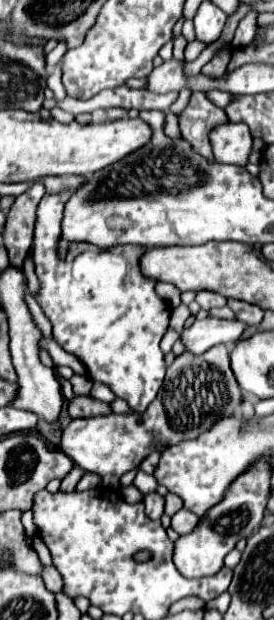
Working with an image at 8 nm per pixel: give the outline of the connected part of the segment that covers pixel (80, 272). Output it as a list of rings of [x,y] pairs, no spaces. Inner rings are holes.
[[[63,191],[57,195],[45,195],[37,209],[33,263],[35,263],[35,273],[39,279],[39,291],[35,299],[39,307],[43,309],[45,317],[51,321],[53,339],[59,343],[59,347],[63,347],[67,353],[75,355],[81,363],[85,363],[89,379],[107,385],[119,399],[125,399],[133,411],[141,413],[155,399],[163,383],[163,377],[165,377],[165,361],[163,361],[165,355],[159,343],[169,327],[169,307],[155,293],[155,281],[145,279],[141,275],[139,255],[143,253],[143,249],[137,245],[109,249],[111,255],[119,257],[119,259],[109,259],[109,251],[93,249],[93,245],[87,245],[87,243],[75,243],[69,249],[65,261],[57,257],[63,207],[69,197],[71,197],[71,191]]]

